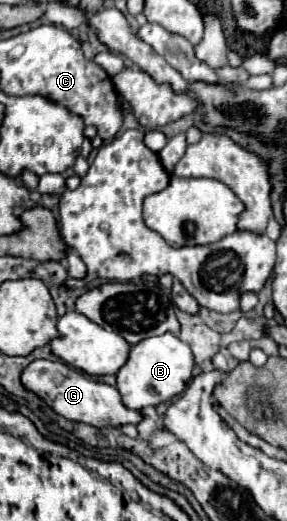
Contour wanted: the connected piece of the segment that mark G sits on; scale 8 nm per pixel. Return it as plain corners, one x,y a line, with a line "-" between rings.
37,359
33,361
23,373
21,373
23,385
37,393
49,407
53,407
59,415
71,421
81,421
93,427
121,427
127,423
137,425
143,417
139,411
131,411
121,403
121,395
115,387
107,383
99,383
91,379
89,375
71,369
69,365
61,361
47,361
47,359

